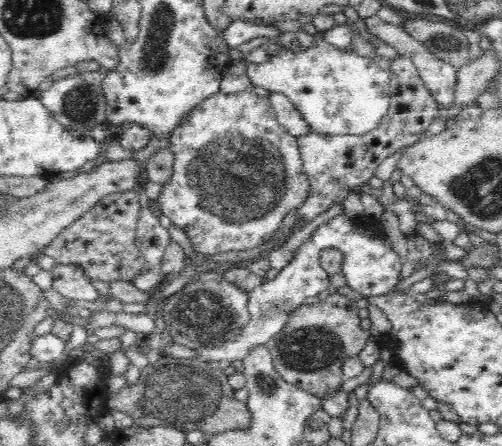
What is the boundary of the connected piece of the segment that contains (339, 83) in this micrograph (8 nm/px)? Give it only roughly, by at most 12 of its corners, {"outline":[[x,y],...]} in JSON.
{"outline":[[328,43],[249,63],[318,134],[376,131],[390,74]]}

